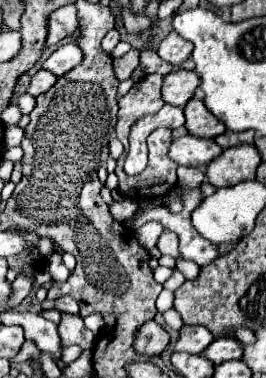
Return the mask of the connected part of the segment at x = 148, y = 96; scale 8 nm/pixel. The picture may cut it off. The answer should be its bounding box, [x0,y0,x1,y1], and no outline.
[118,75,164,143]

